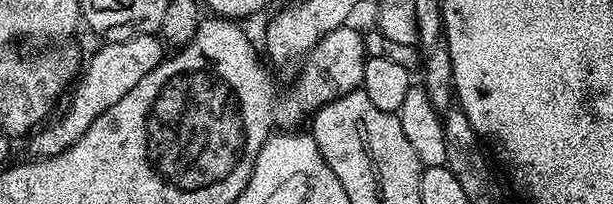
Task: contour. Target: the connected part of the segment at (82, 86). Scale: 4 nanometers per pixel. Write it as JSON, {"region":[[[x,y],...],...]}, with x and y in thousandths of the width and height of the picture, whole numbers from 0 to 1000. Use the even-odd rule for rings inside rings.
{"region":[[[227,162],[209,201],[178,201],[163,225],[165,240],[145,299],[142,284],[127,392],[116,422],[117,520],[100,574],[86,569],[70,627],[51,657],[52,696],[46,730],[54,775],[86,770],[127,701],[166,544],[186,525],[206,446],[219,446],[219,426],[225,426],[225,387],[251,348],[251,328],[258,328],[271,275],[271,225],[254,162]]]}

